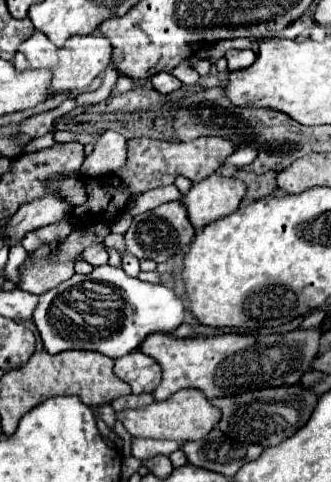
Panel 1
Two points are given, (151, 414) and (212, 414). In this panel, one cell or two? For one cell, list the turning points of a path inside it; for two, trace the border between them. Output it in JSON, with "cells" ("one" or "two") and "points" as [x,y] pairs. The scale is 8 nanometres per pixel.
{"cells":"one","points":[[178,417]]}

